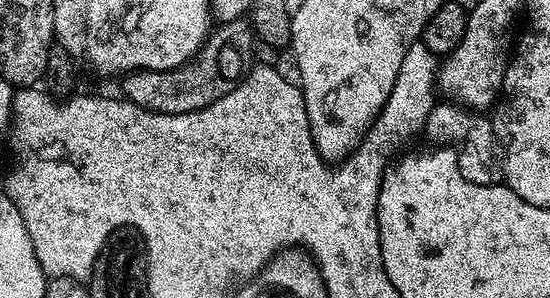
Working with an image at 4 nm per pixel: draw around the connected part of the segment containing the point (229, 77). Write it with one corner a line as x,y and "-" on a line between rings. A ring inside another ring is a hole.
245,18
220,23
190,62
170,70
134,70
120,79
124,101
156,114
186,114
215,104
234,90
251,69
255,47
252,25
-
218,29
218,30
217,30
-
250,61
250,62
249,62
-
125,93
125,94
124,94

